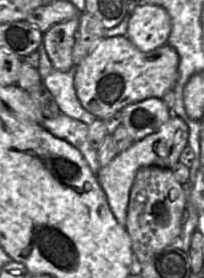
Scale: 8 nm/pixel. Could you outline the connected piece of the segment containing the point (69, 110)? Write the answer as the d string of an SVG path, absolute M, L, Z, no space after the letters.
M43 43L38 48L38 52L40 54L40 63L37 70L42 78L42 83L53 95L60 111L87 125L99 119L88 112L77 97L74 87L76 66L73 65L67 72L56 70L52 65Z

